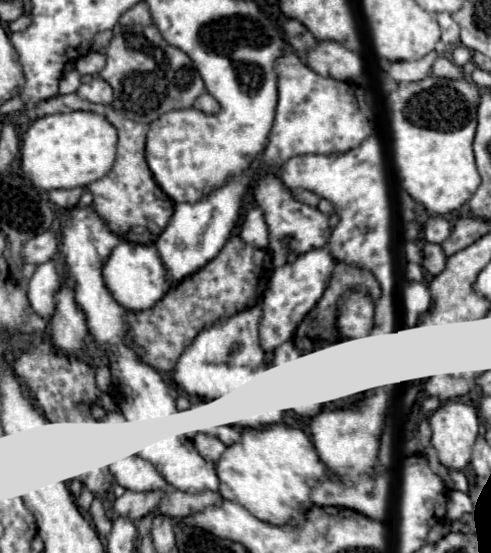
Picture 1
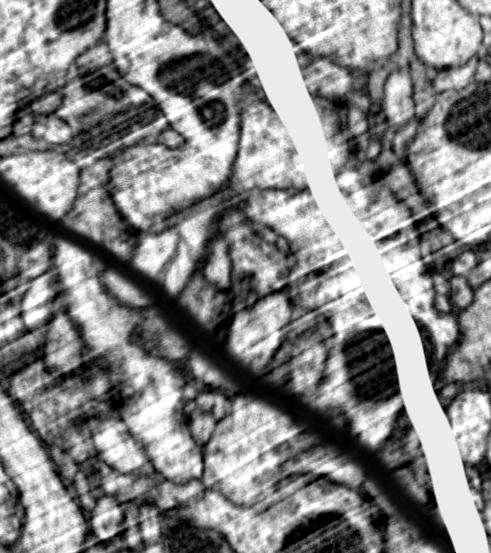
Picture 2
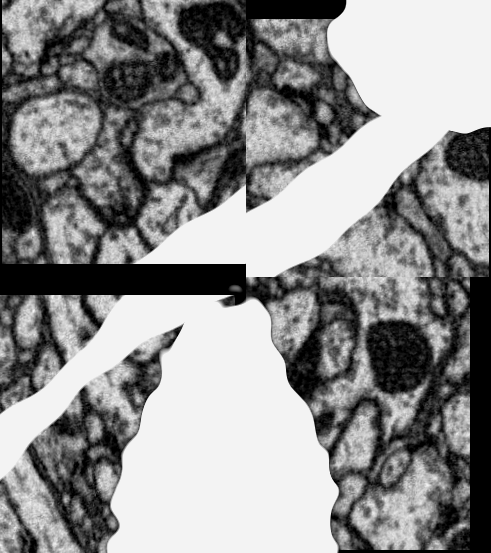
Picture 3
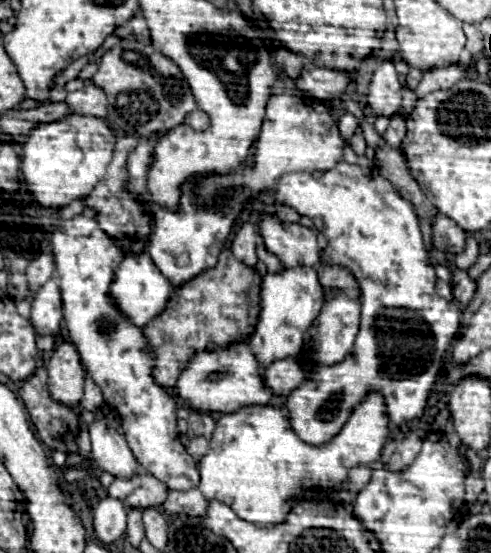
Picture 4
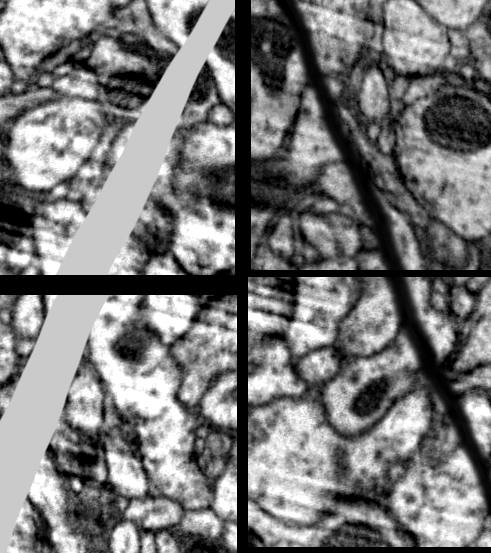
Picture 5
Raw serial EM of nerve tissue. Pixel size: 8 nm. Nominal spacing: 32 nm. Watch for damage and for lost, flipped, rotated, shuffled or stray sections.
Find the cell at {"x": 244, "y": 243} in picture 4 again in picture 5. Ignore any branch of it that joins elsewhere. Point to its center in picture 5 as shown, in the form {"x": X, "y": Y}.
{"x": 282, "y": 242}

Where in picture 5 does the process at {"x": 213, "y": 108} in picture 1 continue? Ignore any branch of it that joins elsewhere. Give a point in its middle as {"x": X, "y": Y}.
{"x": 222, "y": 116}

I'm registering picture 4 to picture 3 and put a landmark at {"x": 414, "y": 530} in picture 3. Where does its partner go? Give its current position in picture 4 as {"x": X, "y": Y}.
{"x": 426, "y": 523}

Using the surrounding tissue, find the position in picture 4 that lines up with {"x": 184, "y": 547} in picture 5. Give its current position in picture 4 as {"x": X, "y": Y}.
{"x": 172, "y": 526}

